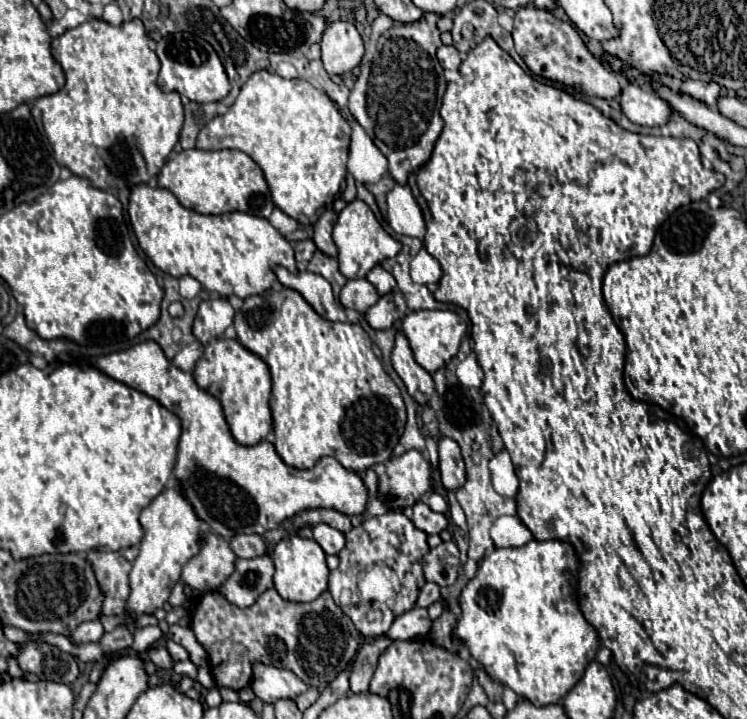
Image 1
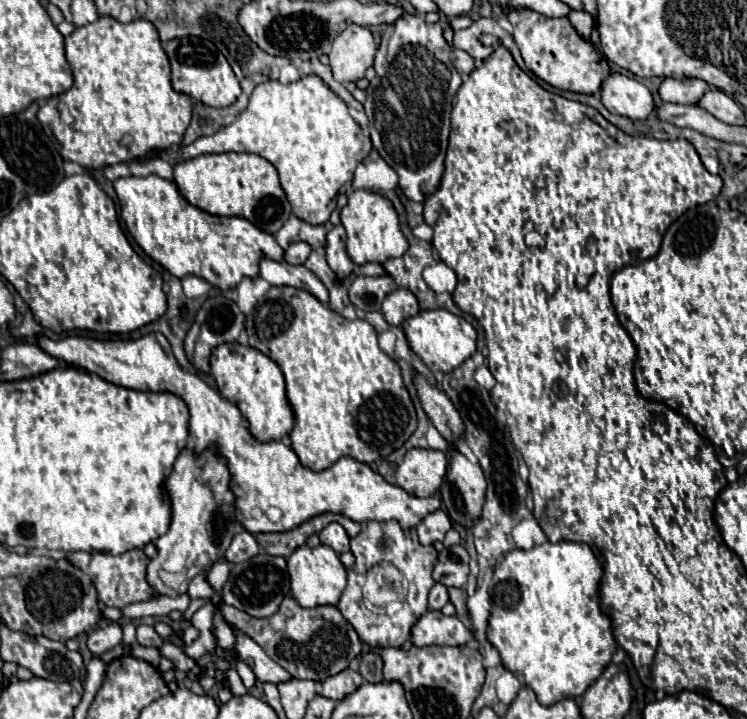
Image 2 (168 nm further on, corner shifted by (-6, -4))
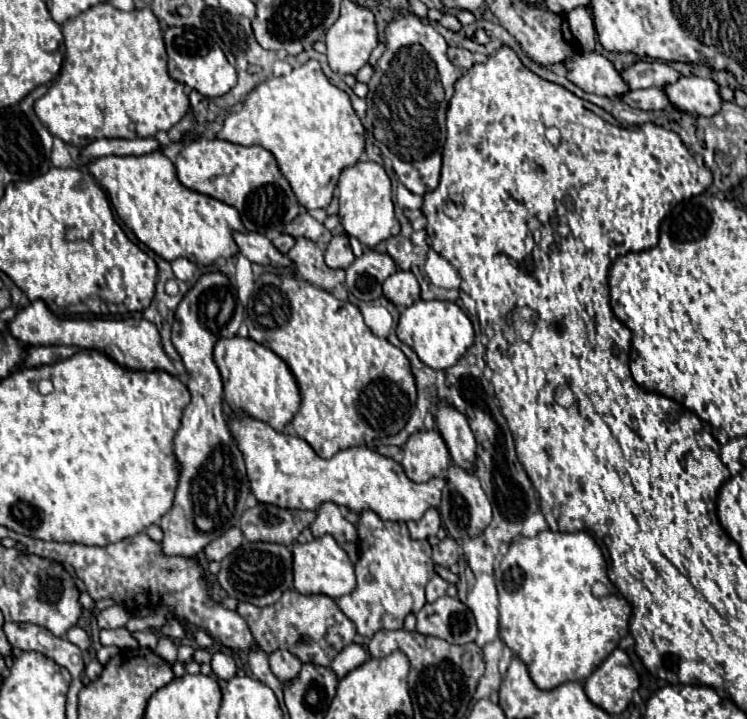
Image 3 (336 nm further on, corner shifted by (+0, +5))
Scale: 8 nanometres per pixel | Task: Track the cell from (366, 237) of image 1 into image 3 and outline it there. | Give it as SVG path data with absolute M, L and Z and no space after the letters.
M359 161L353 167L341 171L339 177L339 221L347 235L357 237L365 247L375 249L381 241L395 237L401 225L393 211L391 181L381 165L373 161Z

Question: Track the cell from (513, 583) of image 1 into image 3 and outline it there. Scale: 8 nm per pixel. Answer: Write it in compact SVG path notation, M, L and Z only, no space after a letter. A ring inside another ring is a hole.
M545 529L535 537L519 537L503 555L493 577L499 593L499 635L503 643L527 665L529 675L539 689L549 691L567 681L587 679L601 665L601 661L607 659L607 655L617 647L617 643L629 633L627 621L631 615L631 607L609 581L605 557L595 539L585 531L553 533ZM595 583L603 583L609 589L609 595L593 595L591 589Z

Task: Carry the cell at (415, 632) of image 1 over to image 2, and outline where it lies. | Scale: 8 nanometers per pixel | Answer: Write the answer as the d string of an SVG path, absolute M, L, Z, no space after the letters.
M429 610L413 626L411 640L415 646L465 646L475 640L475 636L457 616Z

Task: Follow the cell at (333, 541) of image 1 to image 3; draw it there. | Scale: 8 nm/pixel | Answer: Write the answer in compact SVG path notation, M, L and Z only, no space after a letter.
M323 503L317 511L317 519L311 523L313 537L321 535L333 535L333 539L343 545L345 541L355 541L357 531L355 525L351 525L339 511L337 505L333 503Z

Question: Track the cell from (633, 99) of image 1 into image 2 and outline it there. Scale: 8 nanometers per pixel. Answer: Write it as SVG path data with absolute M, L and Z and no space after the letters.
M609 72L609 76L603 80L601 102L609 112L633 120L645 120L655 110L651 92L639 80L619 72Z

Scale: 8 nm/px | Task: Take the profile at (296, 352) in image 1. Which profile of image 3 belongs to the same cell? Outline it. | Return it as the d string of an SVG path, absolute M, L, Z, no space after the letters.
M263 273L249 299L245 321L249 337L277 353L295 375L301 393L301 407L293 417L293 429L319 457L329 459L345 447L369 445L371 441L395 435L405 427L417 397L409 361L401 349L387 339L373 335L365 325L361 311L349 301L339 301L329 291L313 287L297 277Z

